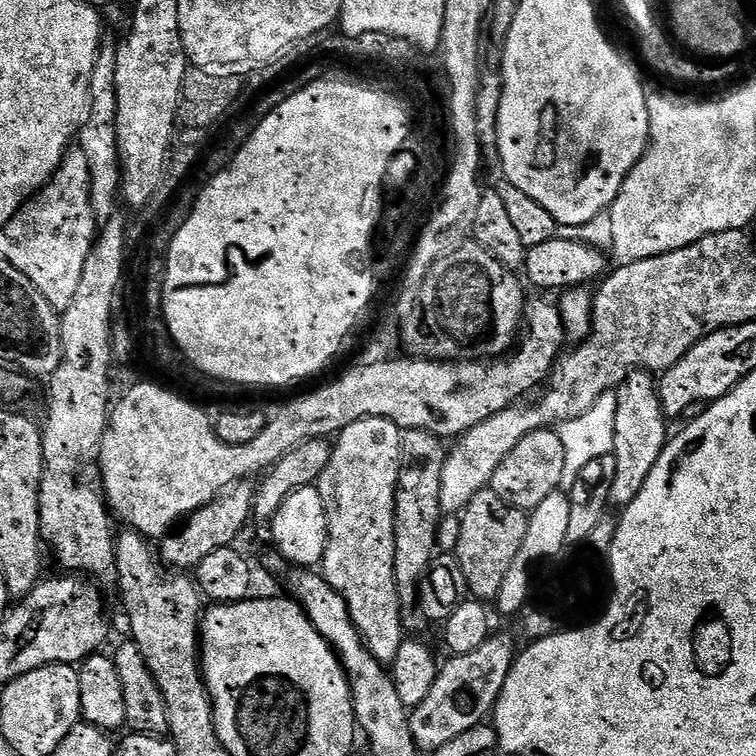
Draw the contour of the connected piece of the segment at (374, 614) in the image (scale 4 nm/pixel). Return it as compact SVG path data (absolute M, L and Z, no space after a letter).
M371 416L354 422L335 437L330 462L326 462L326 470L322 470L318 481L328 523L328 541L322 561L322 575L326 582L330 582L330 586L334 586L334 590L338 590L338 594L342 594L354 626L366 642L370 654L374 654L374 658L378 658L385 666L391 665L396 659L398 650L406 638L394 578L394 510L403 440L404 432L393 420Z

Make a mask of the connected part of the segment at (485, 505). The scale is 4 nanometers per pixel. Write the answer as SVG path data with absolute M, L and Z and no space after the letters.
M485 490L474 494L459 517L460 537L454 549L456 561L462 566L462 574L466 574L469 593L481 602L495 601L502 590L502 582L506 582L506 574L518 558L518 550L522 550L528 516L525 509L508 504L498 494Z

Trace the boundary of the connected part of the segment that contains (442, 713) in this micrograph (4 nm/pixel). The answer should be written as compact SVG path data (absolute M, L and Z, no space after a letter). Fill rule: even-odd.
M497 631L488 637L478 650L461 656L449 655L448 661L439 665L434 686L419 706L411 709L408 725L412 738L421 753L435 754L446 742L474 730L474 726L485 723L493 715L502 686L506 686L506 674L510 674L512 663L517 658L518 647L508 632Z

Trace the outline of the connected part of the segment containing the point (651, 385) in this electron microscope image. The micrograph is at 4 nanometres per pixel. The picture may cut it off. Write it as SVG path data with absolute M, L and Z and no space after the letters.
M647 370L631 372L620 387L615 389L618 402L618 414L614 418L614 450L616 458L614 486L610 486L609 505L613 509L623 510L628 507L642 486L646 486L646 478L650 478L650 470L654 470L654 462L662 454L665 444L670 439L670 431L664 423L664 407L660 401L658 380L653 373Z

